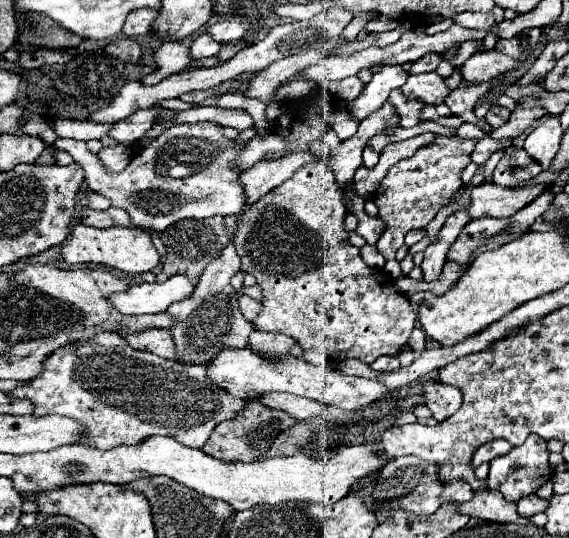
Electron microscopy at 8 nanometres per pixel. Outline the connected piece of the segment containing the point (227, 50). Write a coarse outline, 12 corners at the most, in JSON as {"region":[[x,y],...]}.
{"region":[[245,39],[223,43],[217,59],[227,61],[247,47]]}

